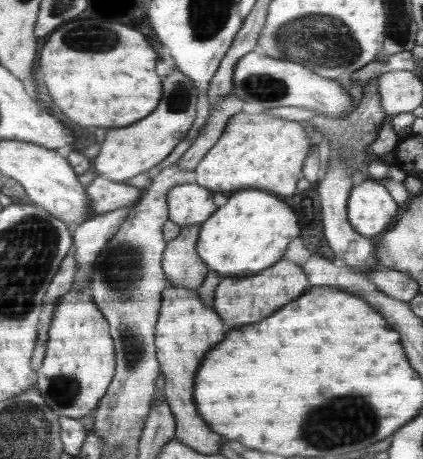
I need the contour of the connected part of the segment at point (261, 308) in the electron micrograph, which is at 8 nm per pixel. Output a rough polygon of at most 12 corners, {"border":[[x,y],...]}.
{"border":[[290,260],[223,277],[214,308],[228,326],[260,322],[308,290]]}

